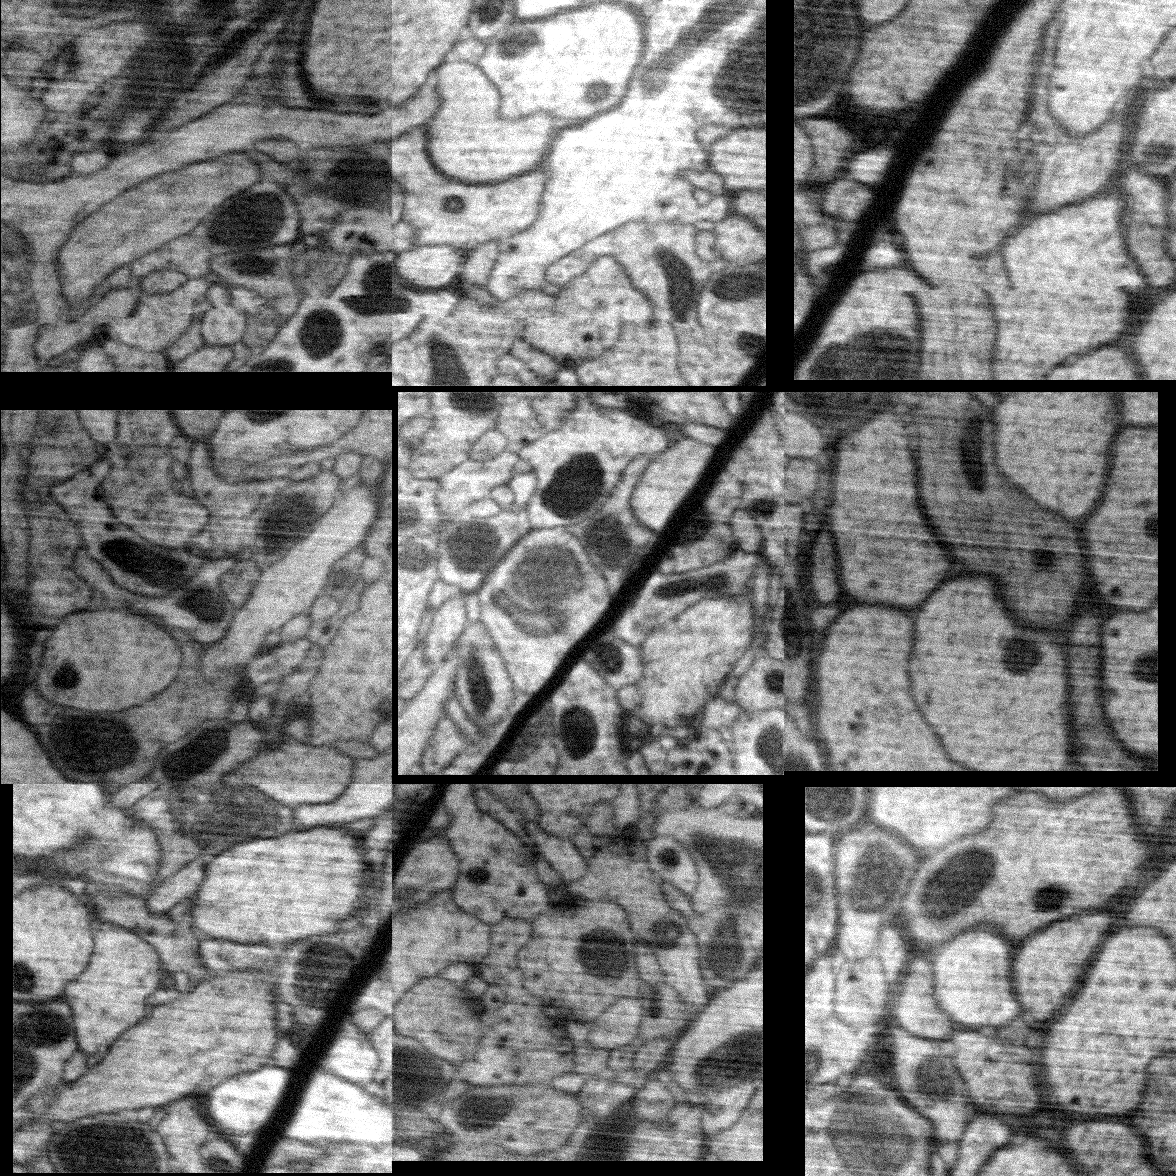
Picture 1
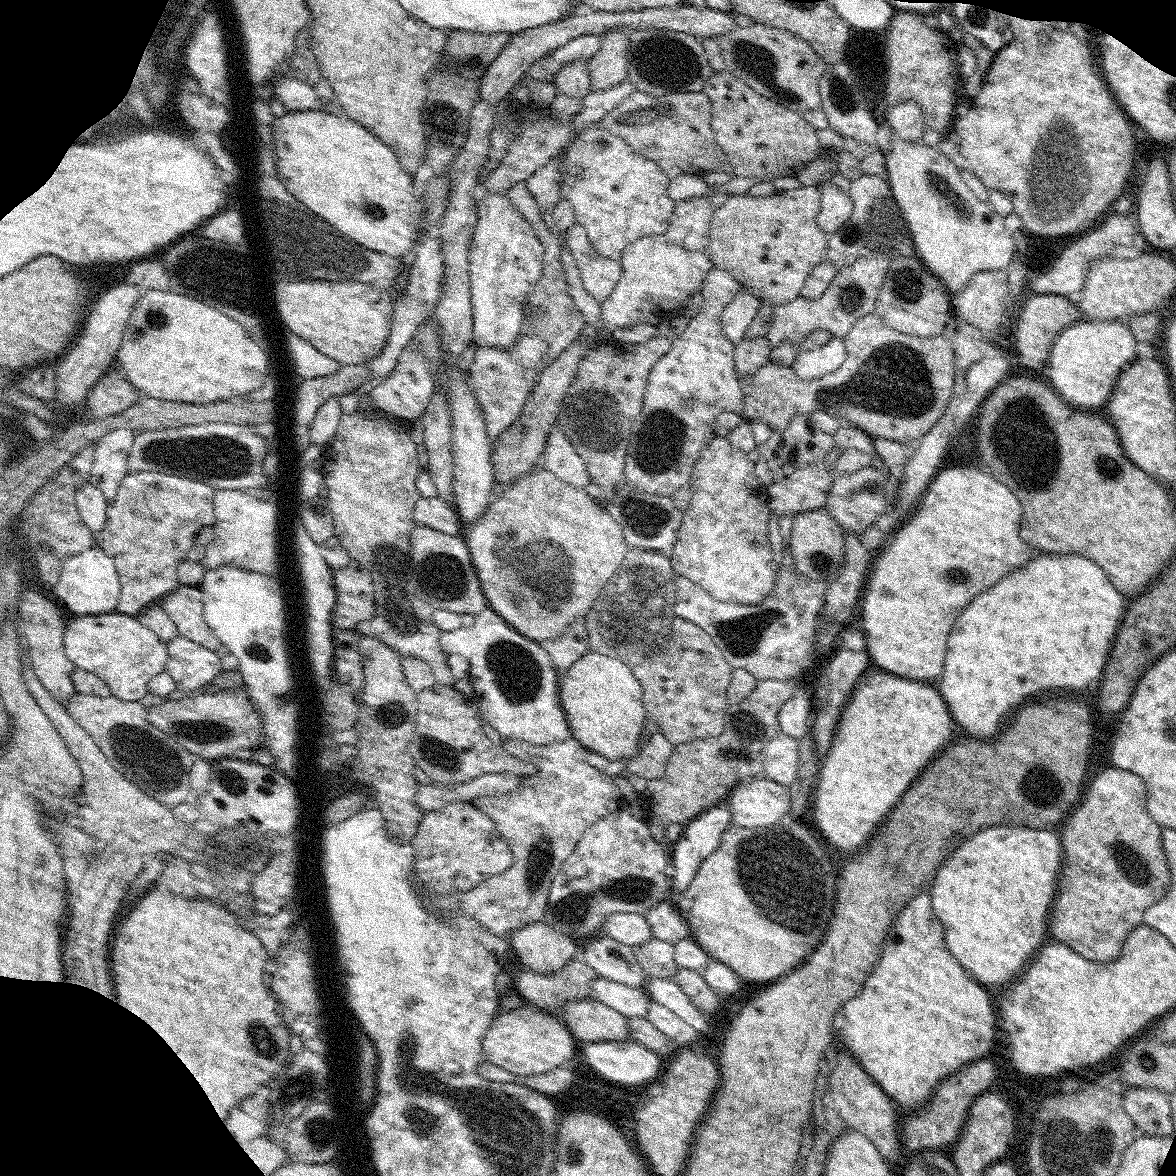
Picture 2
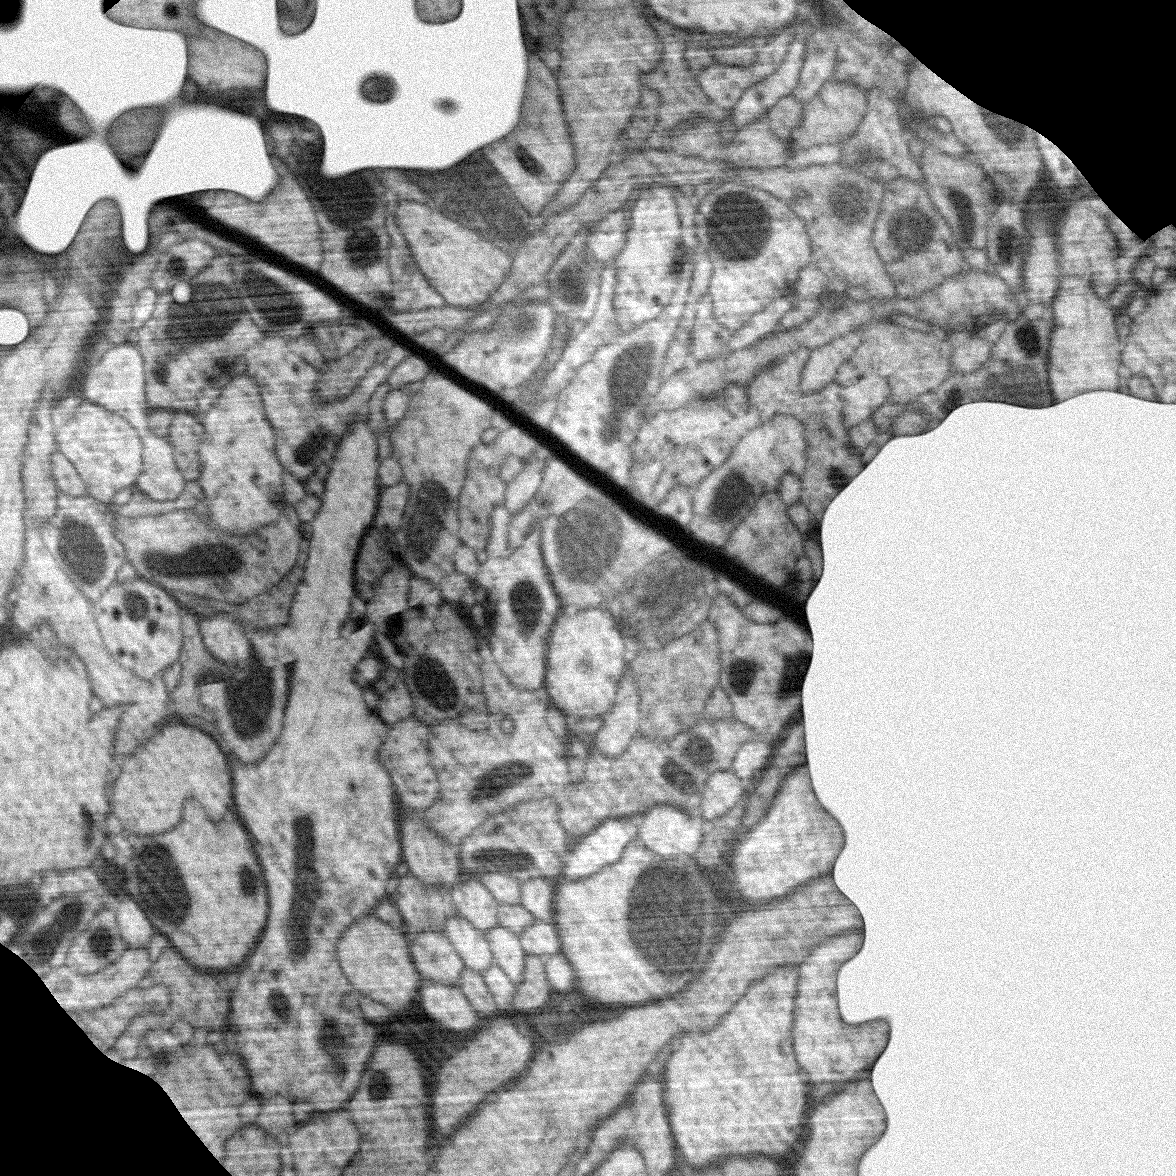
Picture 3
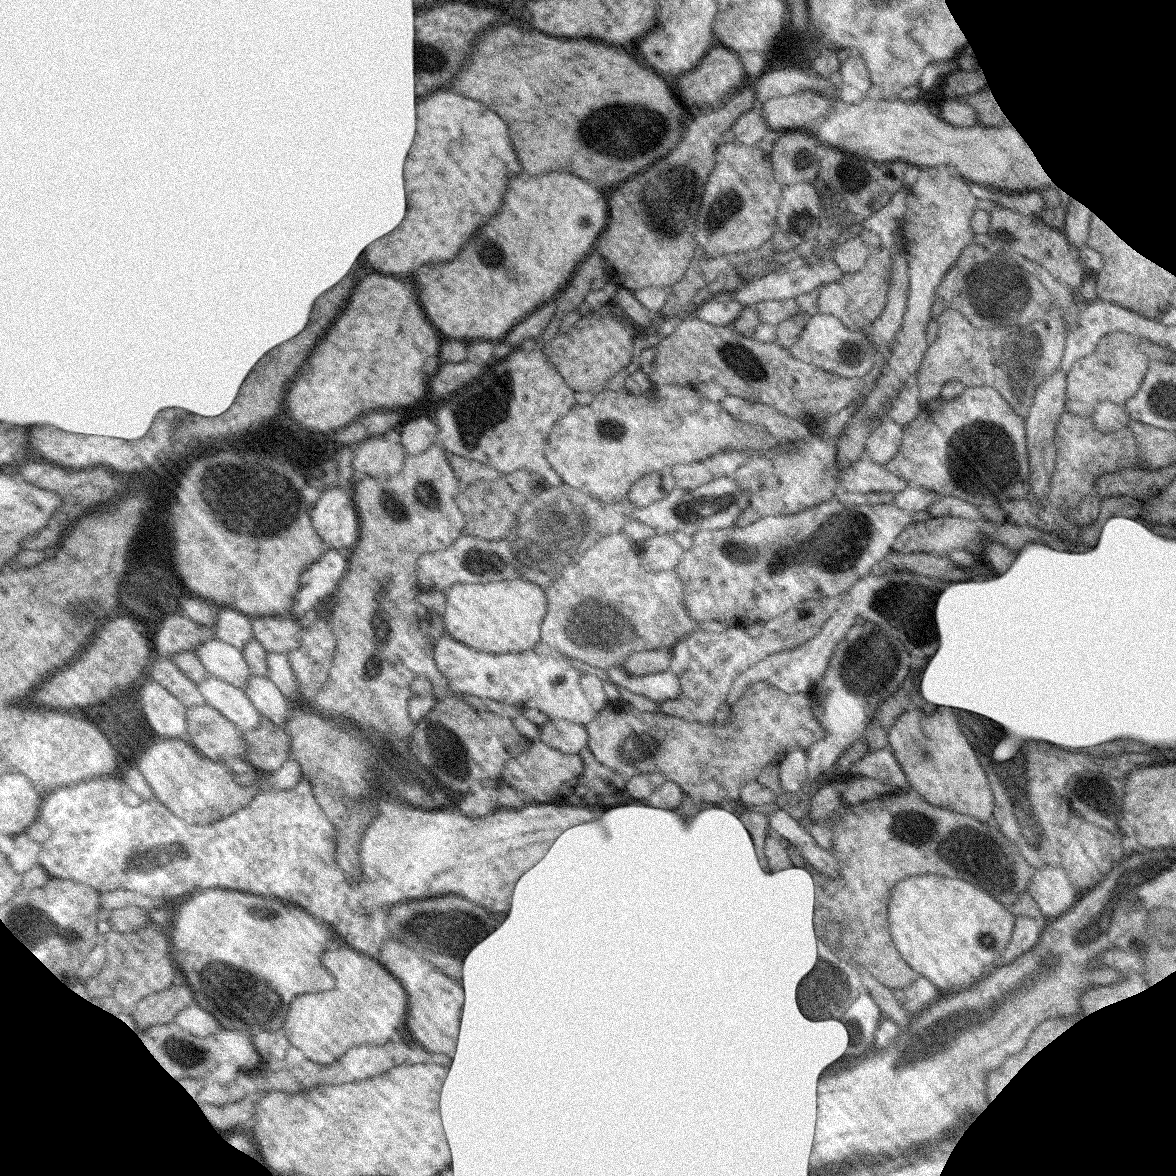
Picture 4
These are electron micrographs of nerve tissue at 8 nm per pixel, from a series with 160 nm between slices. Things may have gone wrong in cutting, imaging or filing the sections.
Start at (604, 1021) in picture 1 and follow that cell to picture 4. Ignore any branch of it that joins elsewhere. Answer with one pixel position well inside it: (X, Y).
(849, 257)

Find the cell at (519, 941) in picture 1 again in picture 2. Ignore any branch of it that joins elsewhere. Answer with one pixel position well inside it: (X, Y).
(687, 224)

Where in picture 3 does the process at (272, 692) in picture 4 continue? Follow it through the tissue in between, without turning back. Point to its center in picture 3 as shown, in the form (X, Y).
(478, 907)

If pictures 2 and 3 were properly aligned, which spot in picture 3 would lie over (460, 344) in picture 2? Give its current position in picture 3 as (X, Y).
(567, 346)

